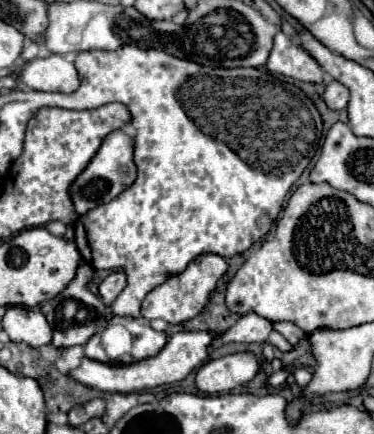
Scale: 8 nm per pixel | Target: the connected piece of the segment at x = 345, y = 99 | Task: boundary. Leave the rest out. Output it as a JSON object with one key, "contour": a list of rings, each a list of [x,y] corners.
{"contour":[[[333,79],[333,81],[327,83],[323,99],[325,99],[329,109],[345,109],[347,103],[349,103],[349,89],[343,83]]]}

